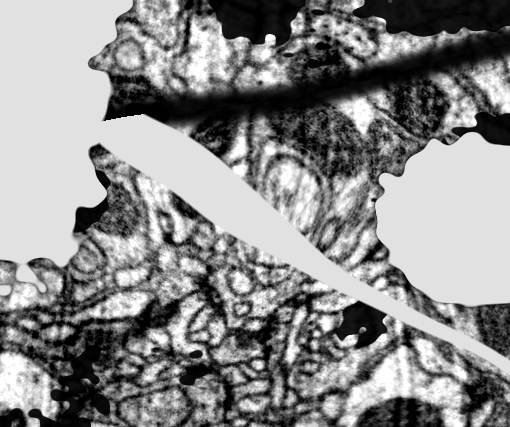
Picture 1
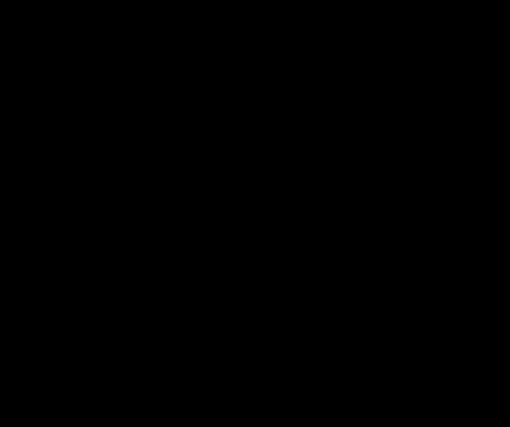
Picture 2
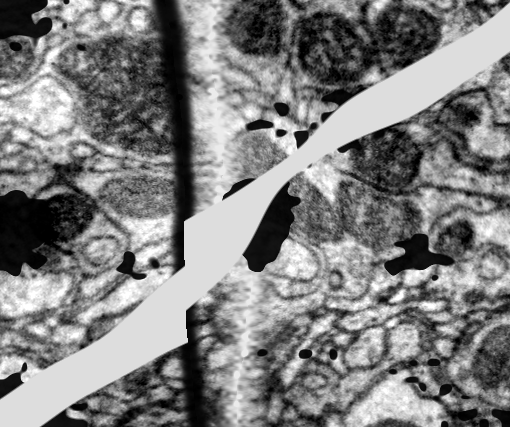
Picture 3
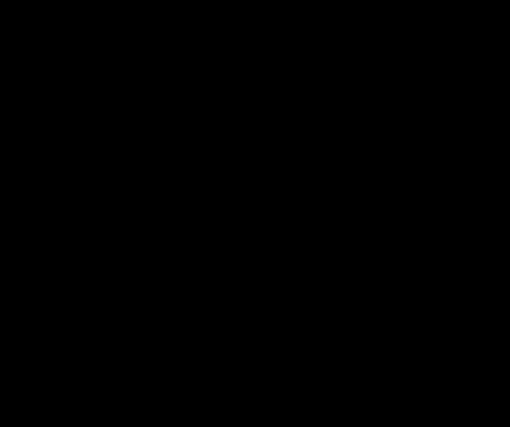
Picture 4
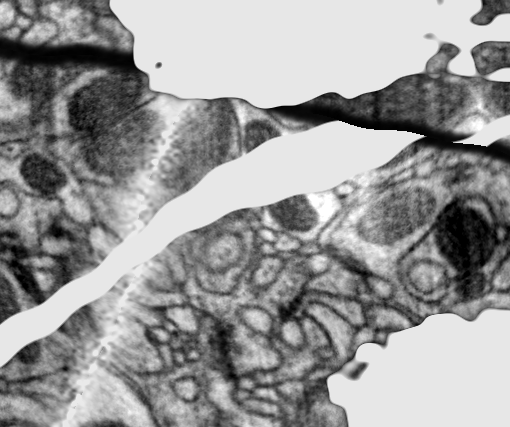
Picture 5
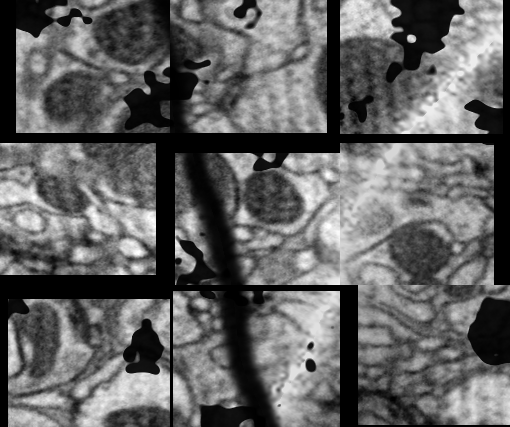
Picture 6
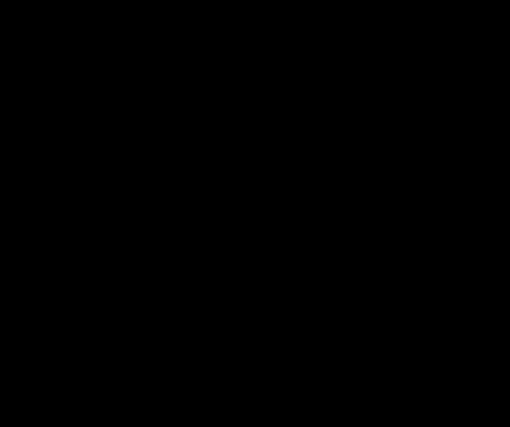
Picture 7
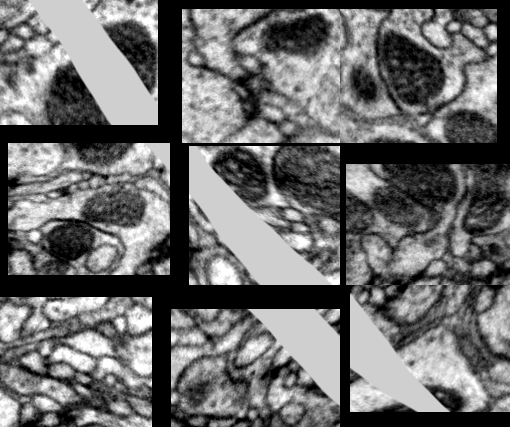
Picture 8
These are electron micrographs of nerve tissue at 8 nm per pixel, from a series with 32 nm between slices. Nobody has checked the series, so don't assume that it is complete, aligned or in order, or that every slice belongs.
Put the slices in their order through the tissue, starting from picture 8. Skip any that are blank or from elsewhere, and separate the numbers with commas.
8, 6, 5, 3, 1

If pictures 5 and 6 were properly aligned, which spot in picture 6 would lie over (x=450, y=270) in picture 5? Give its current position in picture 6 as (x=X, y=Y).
(x=404, y=274)

